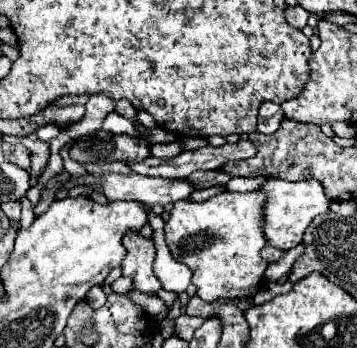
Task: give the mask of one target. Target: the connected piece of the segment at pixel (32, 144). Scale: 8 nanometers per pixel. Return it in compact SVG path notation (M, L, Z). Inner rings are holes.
M28 135L26 137L22 137L22 145L26 147L26 149L30 149L30 153L32 153L32 171L30 171L30 177L32 177L32 185L36 183L36 177L40 175L40 171L44 169L44 165L46 165L46 161L48 161L48 157L50 157L50 149L48 149L48 143L44 143L44 141L32 141Z

